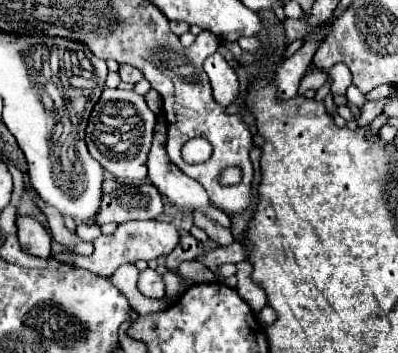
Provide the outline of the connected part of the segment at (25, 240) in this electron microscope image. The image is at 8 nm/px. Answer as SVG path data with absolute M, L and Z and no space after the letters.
M16 217L18 225L18 243L22 251L34 257L50 257L50 235L48 231L32 217Z

